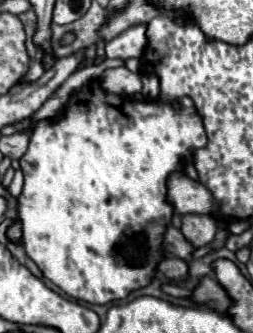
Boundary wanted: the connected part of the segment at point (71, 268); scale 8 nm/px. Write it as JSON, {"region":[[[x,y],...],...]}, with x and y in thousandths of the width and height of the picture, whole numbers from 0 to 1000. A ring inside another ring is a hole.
{"region":[[[352,243],[336,261],[320,261],[312,273],[289,273],[273,309],[257,315],[241,351],[225,357],[225,369],[178,357],[162,369],[146,369],[138,399],[123,411],[115,447],[107,459],[83,471],[83,514],[99,526],[99,556],[91,574],[75,586],[75,658],[91,670],[91,730],[99,730],[99,760],[115,778],[130,778],[146,790],[146,802],[170,814],[170,826],[217,850],[233,868],[249,868],[265,886],[296,892],[296,898],[328,898],[344,910],[375,910],[375,916],[407,916],[407,910],[439,910],[439,904],[470,904],[494,898],[518,874],[581,862],[621,814],[628,784],[644,778],[644,700],[652,682],[676,670],[676,646],[684,646],[684,622],[660,610],[652,598],[652,544],[660,526],[715,508],[715,477],[755,477],[755,453],[810,441],[818,435],[818,405],[802,387],[802,369],[787,357],[787,345],[771,339],[763,303],[747,291],[715,297],[715,327],[684,327],[660,309],[613,309],[613,303],[526,303],[510,291],[470,291],[470,285],[439,285],[423,273],[399,267],[391,243]],[[423,724],[431,724],[431,760],[447,772],[447,784],[431,784],[423,796]]]}

